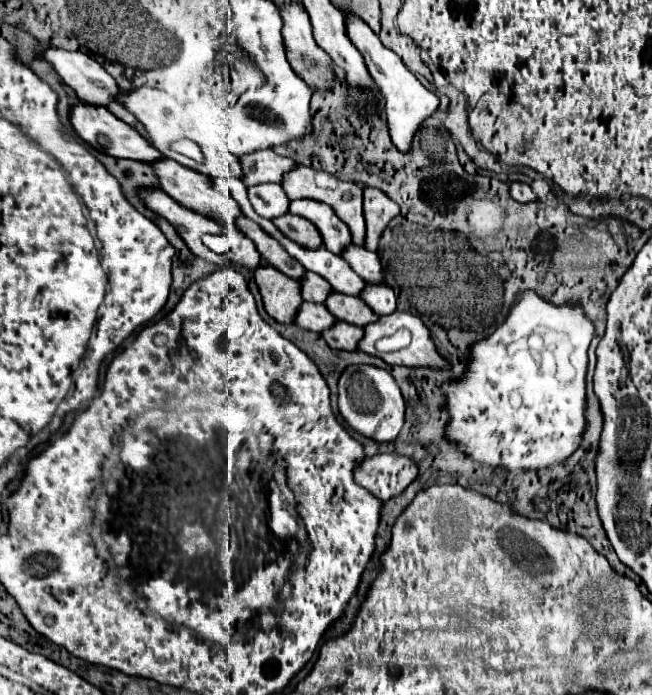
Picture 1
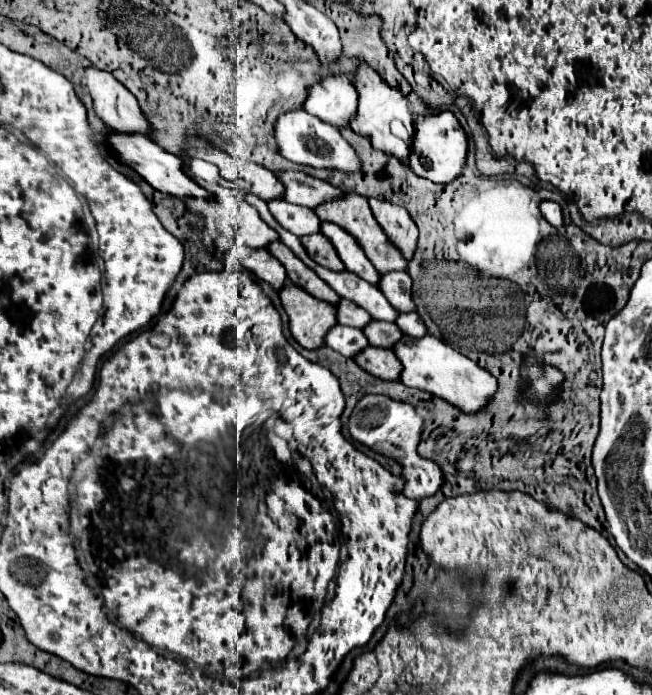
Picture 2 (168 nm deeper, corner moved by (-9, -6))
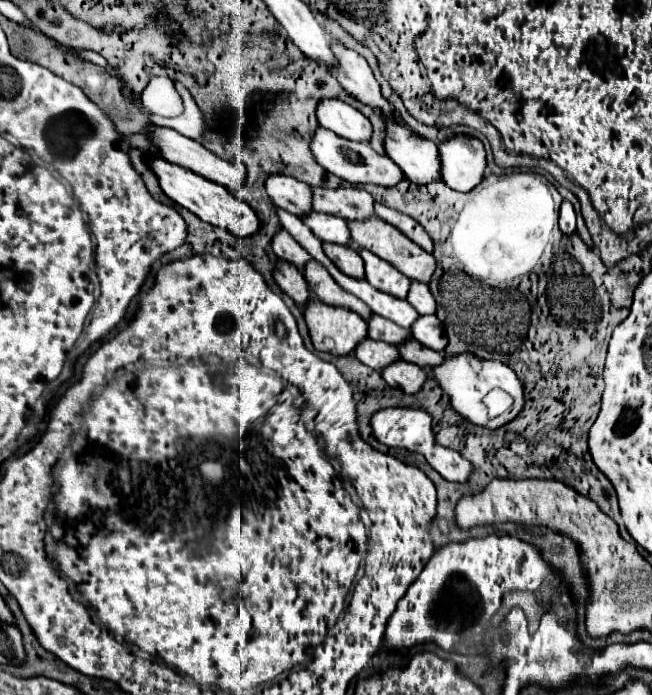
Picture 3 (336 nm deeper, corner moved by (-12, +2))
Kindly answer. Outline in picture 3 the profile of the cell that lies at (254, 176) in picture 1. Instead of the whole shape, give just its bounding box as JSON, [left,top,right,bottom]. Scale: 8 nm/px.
[314,187,374,221]

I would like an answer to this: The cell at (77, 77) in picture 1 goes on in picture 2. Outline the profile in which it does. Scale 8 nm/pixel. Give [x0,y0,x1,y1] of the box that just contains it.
[85,67,149,135]

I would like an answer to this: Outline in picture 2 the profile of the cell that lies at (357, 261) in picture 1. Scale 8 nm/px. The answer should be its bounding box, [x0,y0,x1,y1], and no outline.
[379,271,415,311]

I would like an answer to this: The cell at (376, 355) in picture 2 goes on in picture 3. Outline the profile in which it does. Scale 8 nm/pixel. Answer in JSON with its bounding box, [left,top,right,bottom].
[382,361,428,395]

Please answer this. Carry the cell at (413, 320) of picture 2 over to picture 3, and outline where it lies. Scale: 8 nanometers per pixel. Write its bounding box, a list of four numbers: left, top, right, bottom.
[412,315,448,351]

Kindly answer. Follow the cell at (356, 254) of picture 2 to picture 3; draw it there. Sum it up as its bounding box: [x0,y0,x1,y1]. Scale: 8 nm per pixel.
[358,249,410,299]

